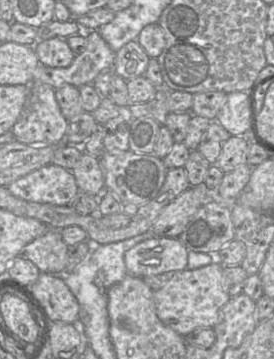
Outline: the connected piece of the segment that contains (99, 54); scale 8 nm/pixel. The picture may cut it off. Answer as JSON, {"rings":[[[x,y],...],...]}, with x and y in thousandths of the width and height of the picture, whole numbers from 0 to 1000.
{"rings":[[[354,84],[307,86],[314,128],[245,187],[172,187],[142,181],[124,198],[120,226],[153,228],[197,248],[237,234],[292,242],[336,234],[347,214],[380,195],[409,192],[423,145],[369,103]]]}

